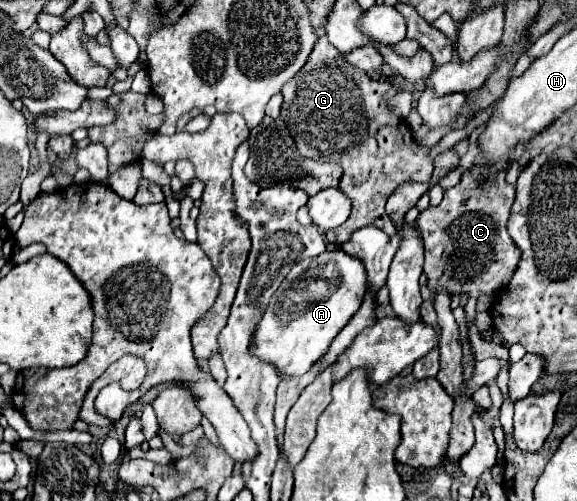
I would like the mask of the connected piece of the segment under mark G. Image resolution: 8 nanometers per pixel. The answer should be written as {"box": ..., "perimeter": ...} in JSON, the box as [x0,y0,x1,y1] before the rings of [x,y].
{"box":[281,36,433,246],"perimeter":[[[321,36],[307,60],[307,64],[301,68],[301,72],[289,80],[283,88],[283,108],[281,108],[281,118],[285,120],[297,150],[301,156],[311,158],[311,160],[325,160],[331,164],[341,164],[343,176],[341,176],[341,192],[351,200],[353,210],[351,216],[345,224],[341,224],[335,230],[327,230],[327,240],[331,244],[341,246],[349,236],[363,226],[375,226],[385,230],[385,234],[393,236],[397,232],[395,224],[389,220],[385,214],[385,202],[393,194],[393,190],[405,182],[427,182],[433,172],[433,162],[431,162],[431,146],[421,146],[411,138],[411,128],[405,120],[397,118],[393,112],[389,112],[389,100],[397,94],[395,86],[391,82],[383,80],[369,80],[365,72],[359,68],[353,68],[333,44],[325,36]]]}

